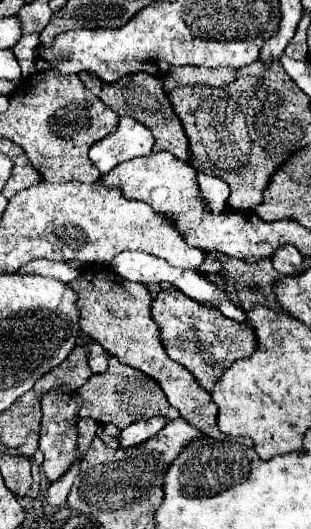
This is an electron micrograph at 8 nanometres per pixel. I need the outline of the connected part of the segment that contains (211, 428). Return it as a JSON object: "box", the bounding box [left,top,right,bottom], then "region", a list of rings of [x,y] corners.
{"box":[70,263,224,437],"region":[[[90,263],[82,267],[78,279],[70,281],[70,287],[78,293],[78,325],[90,339],[98,341],[120,363],[144,371],[148,377],[152,377],[162,387],[168,403],[176,407],[180,415],[200,433],[210,437],[224,437],[216,425],[218,407],[212,401],[212,395],[198,385],[196,377],[186,367],[172,361],[166,353],[160,339],[160,327],[152,319],[154,297],[148,285],[120,279],[120,275],[116,275],[110,265]]]}

